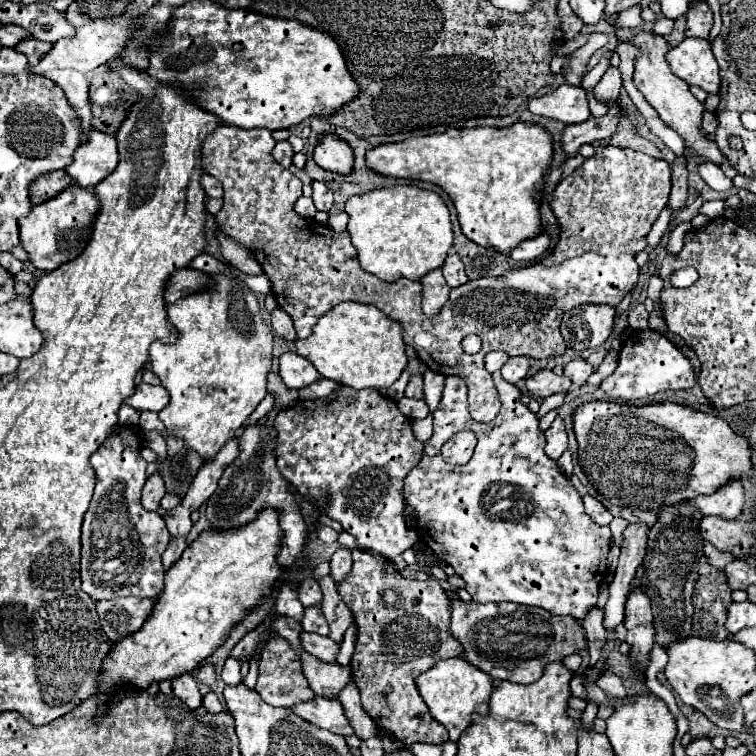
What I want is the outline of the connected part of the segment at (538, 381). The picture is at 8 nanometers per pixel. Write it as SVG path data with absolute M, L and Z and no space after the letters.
M542 369L526 379L526 389L530 391L530 395L534 395L538 399L546 399L554 393L568 391L570 385L572 385L572 381L566 375L556 375L548 369Z

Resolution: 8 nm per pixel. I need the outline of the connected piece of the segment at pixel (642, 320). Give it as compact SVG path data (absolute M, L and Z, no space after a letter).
M642 303L628 311L628 323L632 329L648 329L648 311L644 309Z

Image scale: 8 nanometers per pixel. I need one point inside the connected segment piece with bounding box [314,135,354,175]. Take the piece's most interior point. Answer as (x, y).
(326, 153)

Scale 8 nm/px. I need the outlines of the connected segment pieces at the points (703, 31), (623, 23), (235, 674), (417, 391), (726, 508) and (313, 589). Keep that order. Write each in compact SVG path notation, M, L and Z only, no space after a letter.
M706 1L692 5L686 13L686 37L700 37L708 39L712 29L712 11Z
M640 3L635 6L618 13L618 21L615 25L615 29L630 28L633 29L639 26L642 22Z
M228 657L220 677L222 677L222 681L224 681L226 685L240 685L240 683L242 683L242 675L240 675L240 663L238 663L234 657Z
M412 375L410 381L408 381L408 387L404 391L406 397L414 397L414 399L422 399L424 397L424 381L422 381L422 375Z
M740 479L722 485L712 495L700 495L694 499L704 515L724 515L726 519L736 519L744 507L744 489Z
M304 577L298 585L298 599L304 607L310 607L310 605L316 605L322 601L322 591L318 587L318 583L312 579L312 577Z

